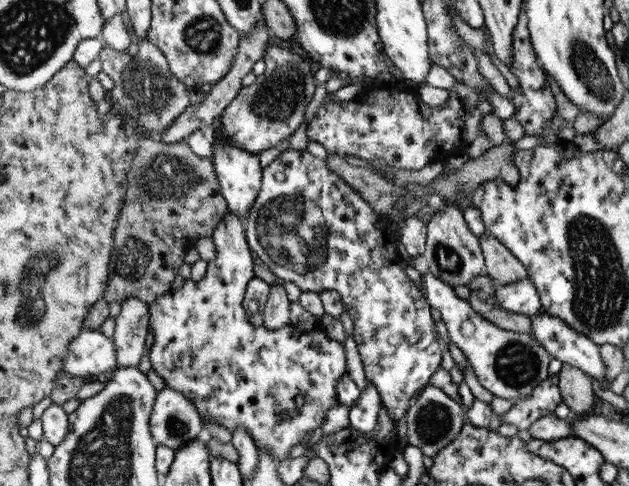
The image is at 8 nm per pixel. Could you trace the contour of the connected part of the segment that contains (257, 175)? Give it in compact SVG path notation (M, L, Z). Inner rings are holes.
M215 121L208 129L208 133L214 135L214 142L212 142L212 163L214 163L214 170L219 180L219 185L227 202L228 209L231 214L238 216L244 222L250 208L254 206L258 192L262 186L263 168L260 166L258 156L238 149L235 145L230 145L227 139L220 134L220 122Z

